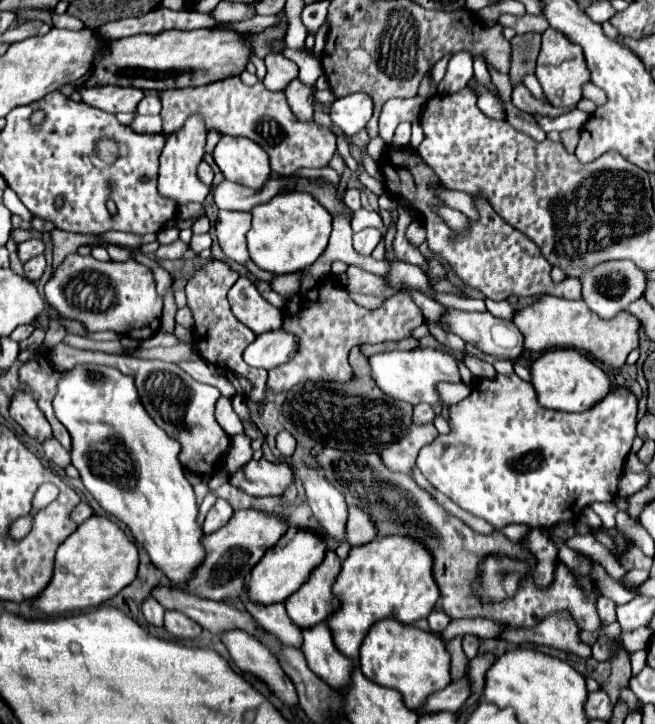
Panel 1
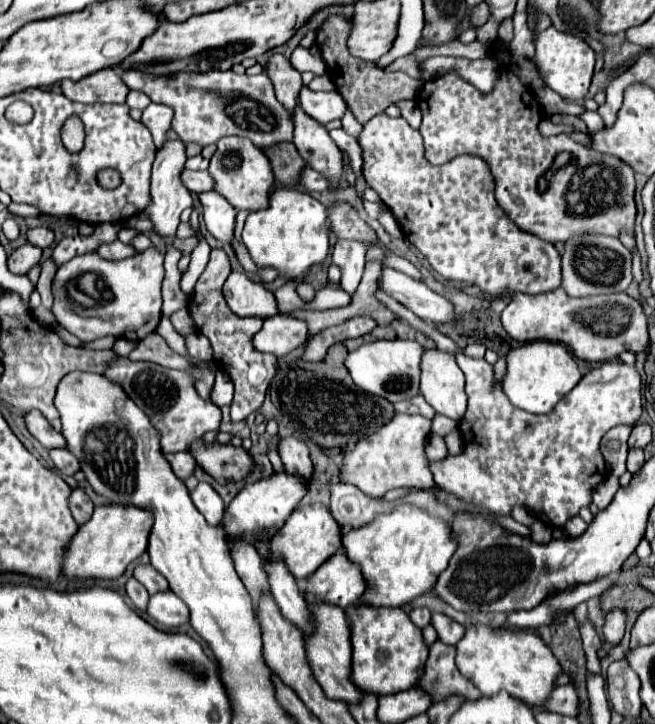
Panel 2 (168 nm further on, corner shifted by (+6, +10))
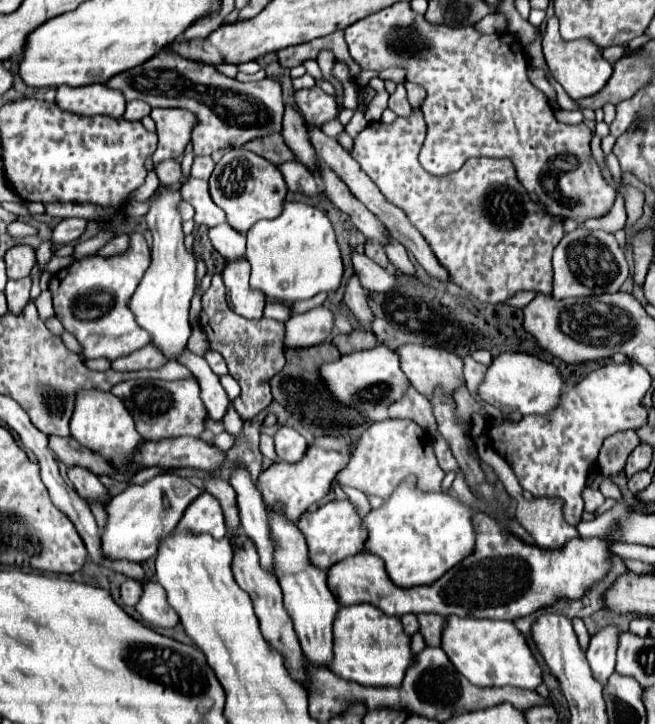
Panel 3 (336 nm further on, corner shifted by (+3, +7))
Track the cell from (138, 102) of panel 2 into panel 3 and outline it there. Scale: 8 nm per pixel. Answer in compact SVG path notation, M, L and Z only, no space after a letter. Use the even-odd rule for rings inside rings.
M129 101L123 117L127 121L141 121L145 115L151 113L151 107L145 101Z

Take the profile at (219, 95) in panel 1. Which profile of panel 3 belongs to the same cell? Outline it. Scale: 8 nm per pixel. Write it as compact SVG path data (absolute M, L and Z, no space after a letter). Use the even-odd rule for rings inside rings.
M163 49L143 65L137 65L137 69L117 73L117 77L111 77L107 85L109 89L121 91L125 101L141 99L151 107L185 107L195 113L199 117L191 141L195 155L211 155L225 147L243 147L255 137L281 133L285 105L277 81L267 77L257 83L239 83L237 79L217 73L209 65L189 61L169 49Z

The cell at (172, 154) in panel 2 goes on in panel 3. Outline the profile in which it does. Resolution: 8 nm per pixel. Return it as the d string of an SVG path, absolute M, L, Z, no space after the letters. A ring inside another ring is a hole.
M161 185L161 193L151 205L147 213L147 225L153 233L153 251L151 251L151 265L145 271L137 291L133 293L129 301L129 309L135 315L137 325L145 329L151 335L151 345L157 345L161 353L169 361L177 359L191 337L191 325L189 325L189 303L195 293L195 255L187 251L183 243L183 231L181 231L181 215L177 211L177 203L181 201L179 191L165 189Z

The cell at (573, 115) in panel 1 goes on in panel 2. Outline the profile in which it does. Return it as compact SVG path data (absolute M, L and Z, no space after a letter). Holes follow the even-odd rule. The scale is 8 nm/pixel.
M584 110L582 114L580 114L580 118L586 122L586 126L588 126L588 132L592 134L592 132L596 132L596 130L600 130L602 128L602 118L600 118L600 114L598 112L592 112L592 110Z

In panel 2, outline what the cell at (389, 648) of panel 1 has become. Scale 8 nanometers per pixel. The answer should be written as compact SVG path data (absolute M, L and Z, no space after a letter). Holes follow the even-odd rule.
M348 606L344 612L352 626L352 680L356 686L386 696L408 690L422 678L422 666L426 666L430 648L424 642L422 630L410 622L402 608Z

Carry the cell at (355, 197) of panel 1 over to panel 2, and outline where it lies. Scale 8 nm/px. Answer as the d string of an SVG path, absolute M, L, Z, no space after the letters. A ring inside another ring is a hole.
M310 166L304 168L304 172L300 176L300 184L308 192L324 192L324 190L330 190L328 178L322 176L322 174L318 174L318 172L314 172L314 168L310 168Z

